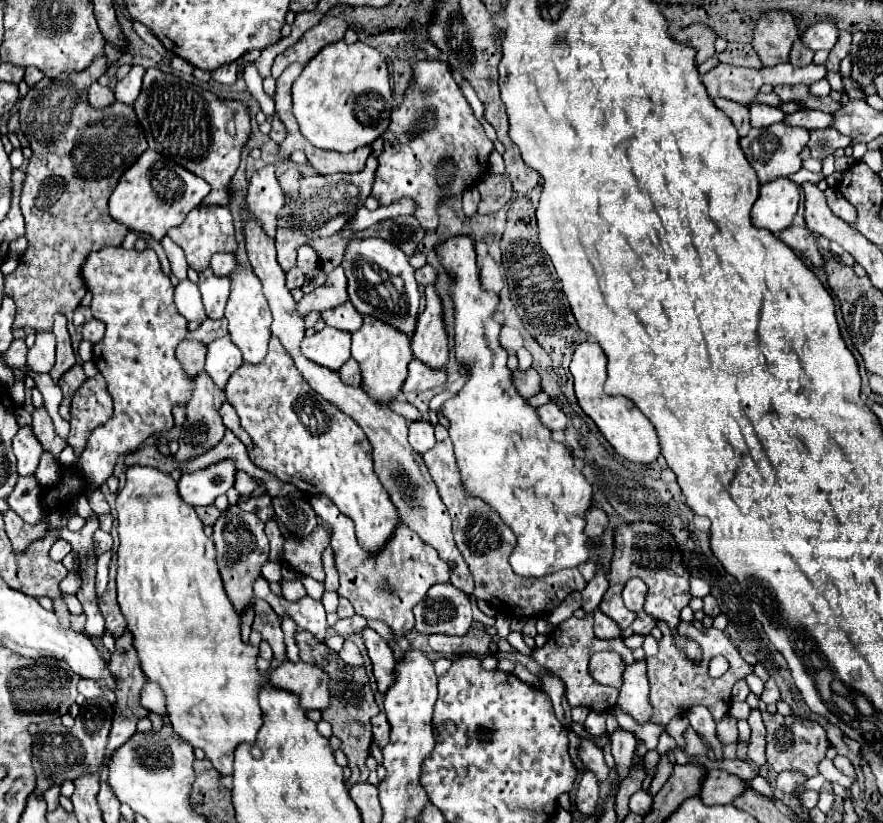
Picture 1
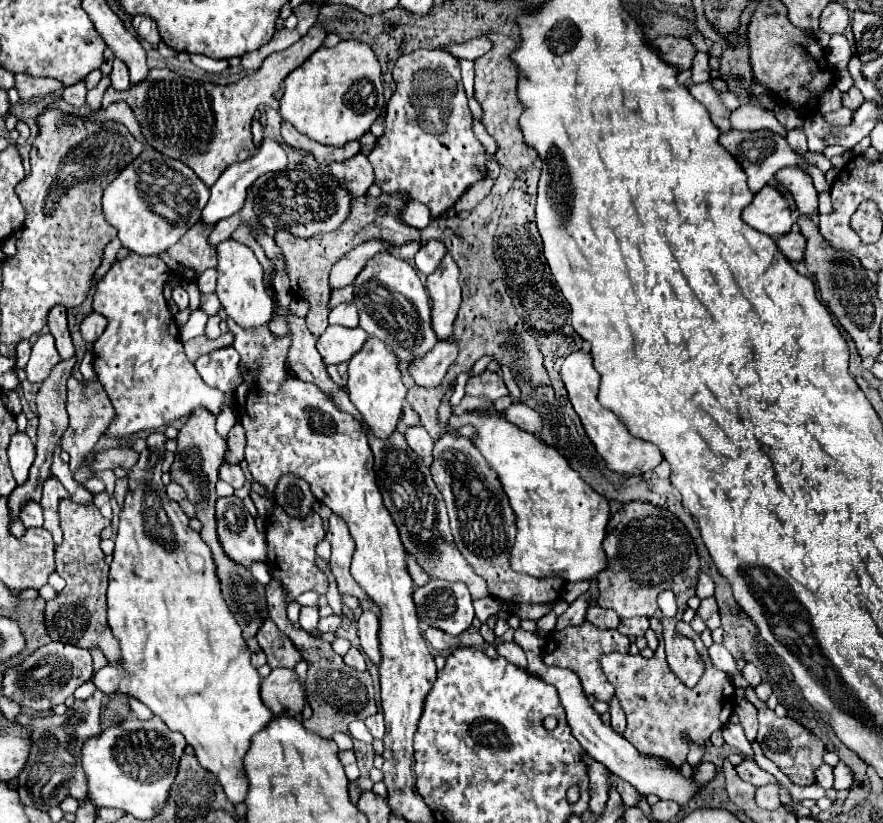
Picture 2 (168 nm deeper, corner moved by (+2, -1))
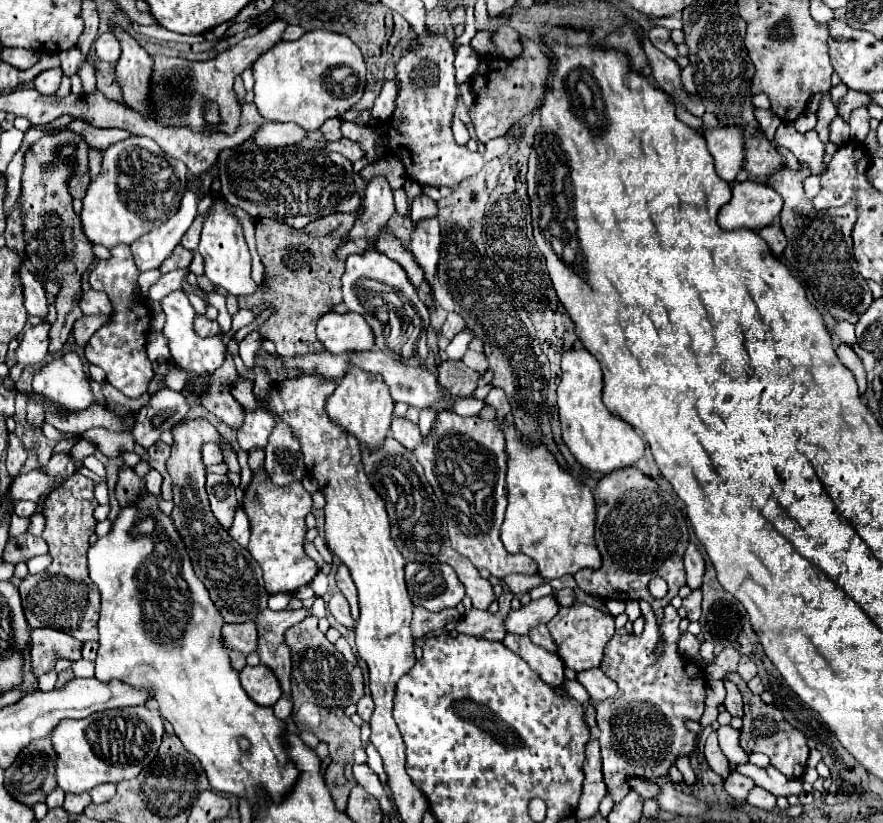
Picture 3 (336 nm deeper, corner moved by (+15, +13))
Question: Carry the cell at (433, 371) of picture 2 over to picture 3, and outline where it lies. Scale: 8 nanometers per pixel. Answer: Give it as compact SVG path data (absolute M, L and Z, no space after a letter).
M448 314L446 322L440 328L440 336L446 336L448 340L452 340L460 330L464 330L464 320L458 314Z

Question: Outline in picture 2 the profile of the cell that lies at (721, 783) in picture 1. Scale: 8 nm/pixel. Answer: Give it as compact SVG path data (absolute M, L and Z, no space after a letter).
M530 651L526 652L526 657L527 662L529 662L527 670L531 674L537 674L539 678L543 678L545 682L549 682L557 688L561 704L567 712L567 722L571 726L571 732L591 758L601 762L605 768L609 768L619 778L633 784L645 796L655 794L661 800L677 800L679 804L685 804L693 798L693 794L697 792L697 786L693 786L693 778L685 778L679 770L673 770L663 760L653 760L653 758L649 760L649 756L639 754L621 734L617 734L611 726L601 722L601 716L593 710L593 706L589 704L585 692L581 692L581 680L575 672L569 672L567 668L557 668L557 666L545 666L541 656Z

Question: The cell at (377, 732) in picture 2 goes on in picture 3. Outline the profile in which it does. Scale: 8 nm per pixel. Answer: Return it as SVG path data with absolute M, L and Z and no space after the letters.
M366 694L364 698L360 698L358 702L358 714L364 722L370 722L370 716L372 716L372 710L374 710L374 702L370 698L370 694Z

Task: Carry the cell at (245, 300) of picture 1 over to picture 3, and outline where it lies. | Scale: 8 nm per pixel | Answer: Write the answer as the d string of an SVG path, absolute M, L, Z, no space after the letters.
M214 204L212 206L212 214L206 218L204 228L202 228L202 238L200 238L200 246L198 252L204 258L204 272L206 278L214 284L220 286L222 290L226 290L232 296L250 296L258 290L256 282L250 276L250 268L252 268L252 258L250 258L250 250L248 244L244 240L242 228L238 224L238 220L222 206L222 204Z

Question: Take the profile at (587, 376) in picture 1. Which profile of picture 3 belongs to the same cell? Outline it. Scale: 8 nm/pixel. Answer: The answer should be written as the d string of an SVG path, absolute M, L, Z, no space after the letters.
M584 348L564 350L562 360L562 380L558 384L558 412L562 424L562 438L568 444L574 458L592 472L614 472L626 466L632 466L644 456L644 440L640 434L620 420L612 416L608 408L602 404L602 370L596 358L588 354Z

